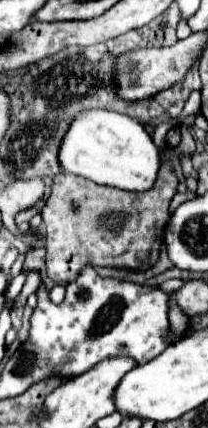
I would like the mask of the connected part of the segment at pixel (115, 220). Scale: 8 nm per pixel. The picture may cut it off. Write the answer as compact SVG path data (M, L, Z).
M169 160L161 162L157 184L149 192L121 192L117 188L93 184L91 180L57 174L51 184L51 194L41 210L47 250L47 274L55 284L73 282L85 266L127 266L127 268L149 268L159 258L159 244L169 220L169 202L177 192L179 180Z

